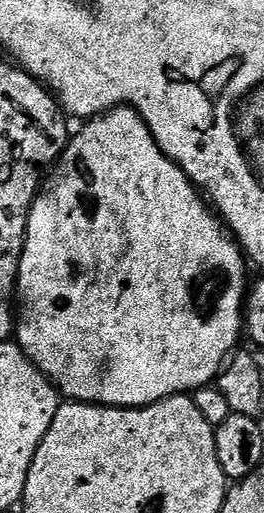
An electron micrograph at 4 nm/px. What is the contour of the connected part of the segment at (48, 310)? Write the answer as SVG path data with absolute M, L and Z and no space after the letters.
M107 109L83 125L86 126L66 142L66 150L43 180L30 208L26 242L18 264L16 343L22 348L22 354L54 384L59 394L74 403L140 409L143 405L155 405L169 397L193 394L195 389L202 389L217 378L228 358L239 348L238 340L243 340L244 306L248 292L248 261L244 250L217 212L208 207L203 194L185 171L163 155L152 131L135 109Z

